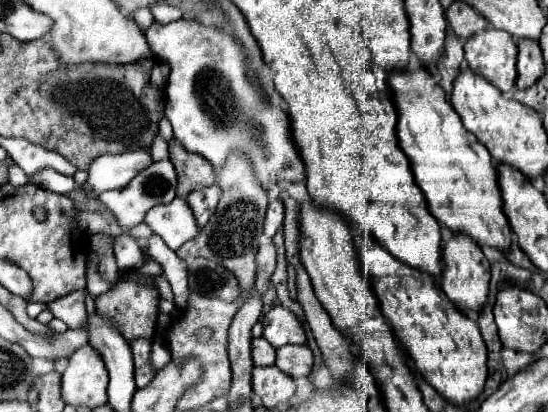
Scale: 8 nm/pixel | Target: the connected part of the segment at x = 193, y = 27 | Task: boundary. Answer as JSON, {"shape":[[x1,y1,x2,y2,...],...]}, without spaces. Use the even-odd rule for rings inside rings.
{"shape":[[177,20,177,22,165,24,165,26,153,22,151,28,147,30,145,38,147,38,147,42,149,42,149,48,151,48,153,56,155,56,155,60,167,62,169,68,171,68,171,74,169,74,169,80,167,80,167,86,165,86,165,116,169,118,169,122,171,122,171,126,173,126,175,138,185,146,185,150,191,150,191,152,201,154,203,158,207,158,207,160,213,164,215,170,221,170,231,154,243,154,243,156,251,162,251,166,253,166,255,180,257,180,259,186,263,186,263,190,267,190,267,192,269,192,273,186,277,186,279,182,283,182,283,180,285,180,285,182,301,182,301,180,305,180,303,160,299,158,299,154,297,154,297,150,295,150,295,146,293,146,293,142,291,142,291,138,289,138,289,118,287,118,287,112,269,96,269,92,265,90,263,84,253,82,253,78,249,76,247,58,243,58,243,56,245,56,245,54,243,54,243,48,241,48,241,44,239,44,233,36,229,36,229,34,225,34,225,32,221,32,221,30,203,26,203,24,195,22,195,20]]}

